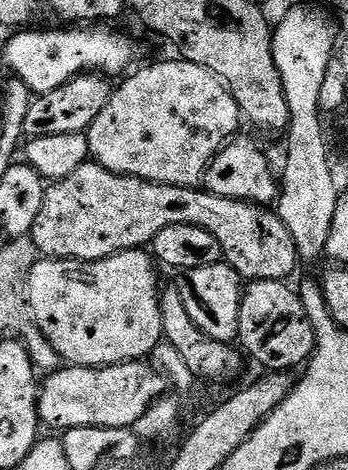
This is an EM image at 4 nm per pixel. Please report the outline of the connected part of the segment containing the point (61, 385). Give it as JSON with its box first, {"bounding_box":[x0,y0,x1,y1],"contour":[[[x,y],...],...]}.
{"bounding_box":[37,360,167,430],"contour":[[[129,360],[125,364],[112,364],[111,366],[103,366],[102,368],[78,368],[76,366],[62,366],[56,372],[50,372],[44,377],[43,383],[39,388],[37,398],[37,412],[41,415],[42,425],[50,424],[53,428],[64,430],[67,428],[78,428],[79,426],[99,426],[100,428],[133,428],[139,422],[139,418],[143,418],[143,414],[147,414],[149,409],[156,405],[157,401],[166,395],[165,384],[167,388],[167,380],[164,375],[152,363],[145,360]]]}

